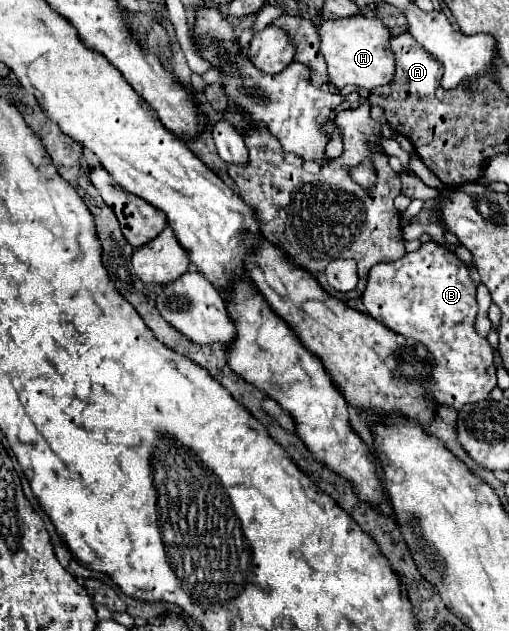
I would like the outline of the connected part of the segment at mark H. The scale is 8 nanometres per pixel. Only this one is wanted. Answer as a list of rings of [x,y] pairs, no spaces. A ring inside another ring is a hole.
[[[346,17],[322,23],[318,29],[322,41],[322,55],[328,63],[330,83],[336,89],[344,89],[346,85],[358,85],[368,91],[380,85],[388,85],[394,79],[394,55],[390,49],[392,33],[380,21],[372,17]]]

